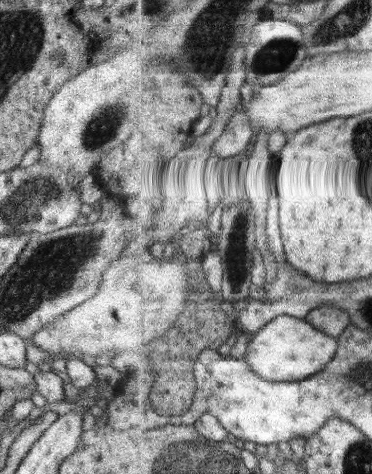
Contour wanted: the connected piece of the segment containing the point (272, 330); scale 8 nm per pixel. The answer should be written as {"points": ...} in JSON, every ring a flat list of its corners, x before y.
{"points":[[283,315,272,320,261,332,253,335,245,359,269,380,305,380,323,372,340,351,340,337,333,336,306,318]]}

